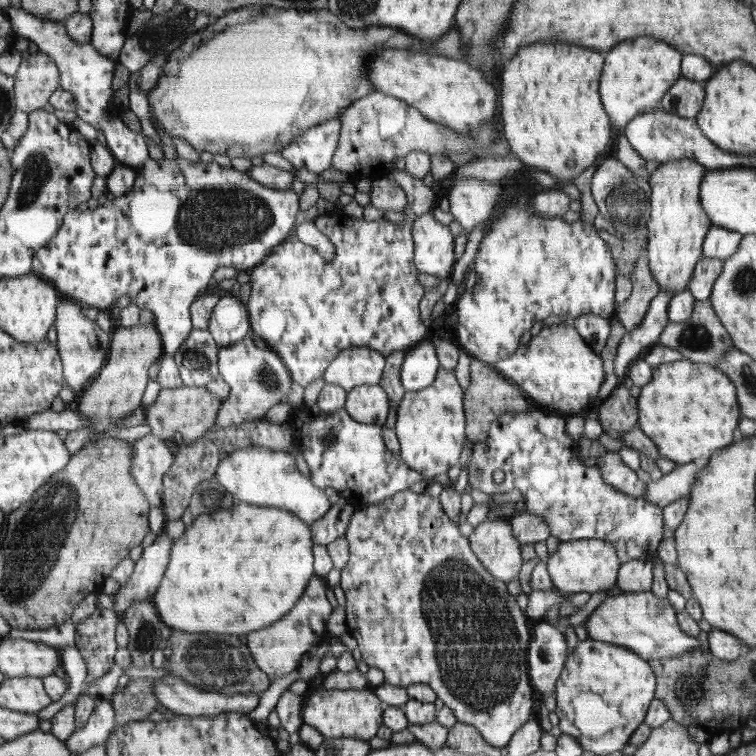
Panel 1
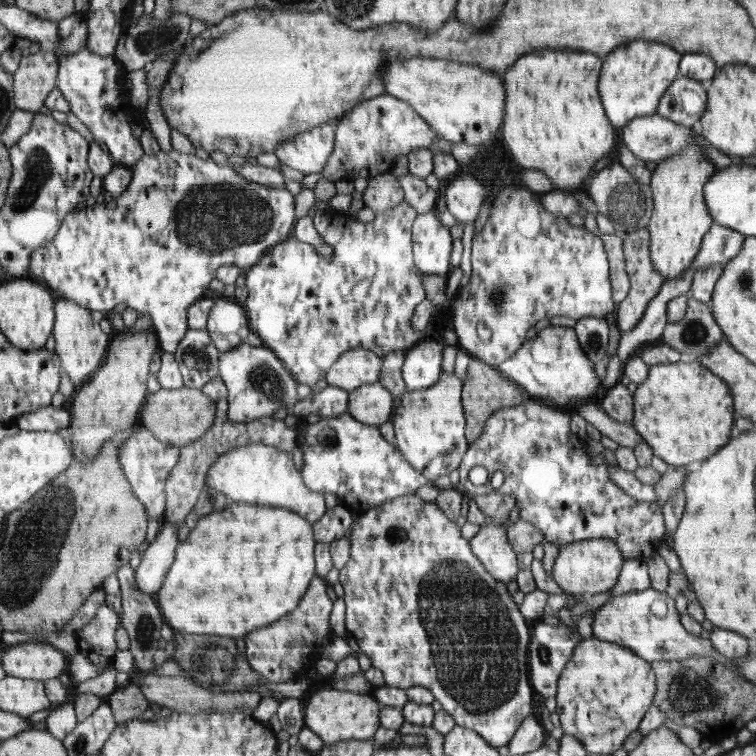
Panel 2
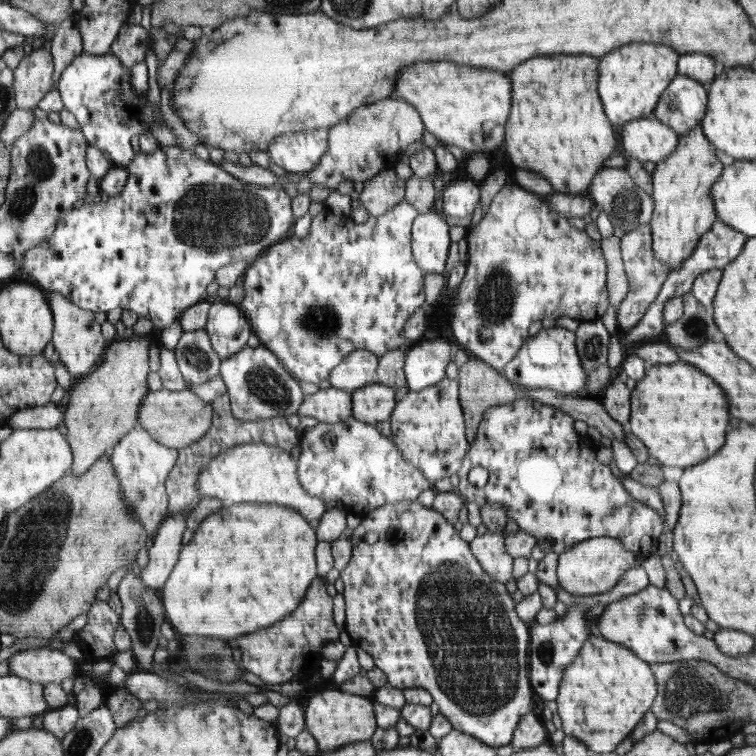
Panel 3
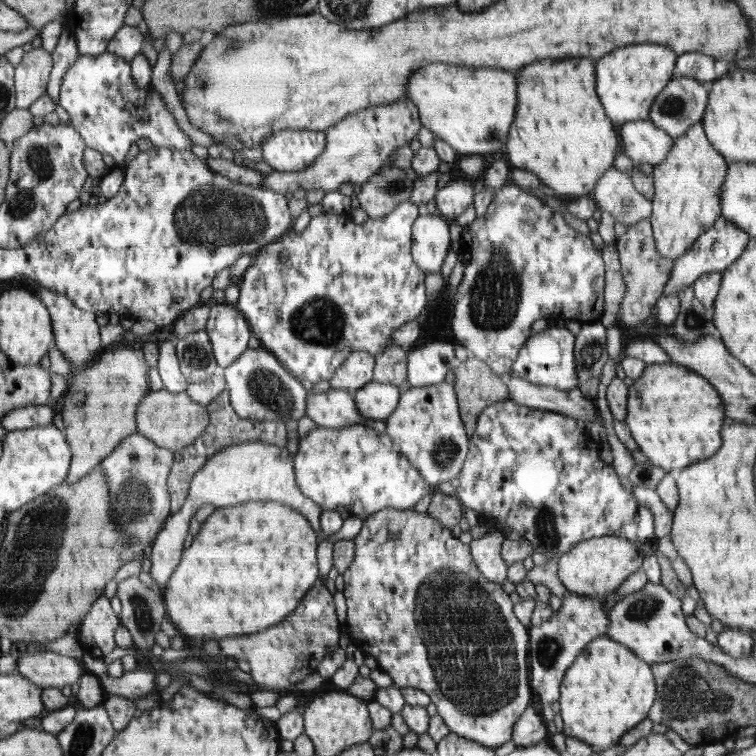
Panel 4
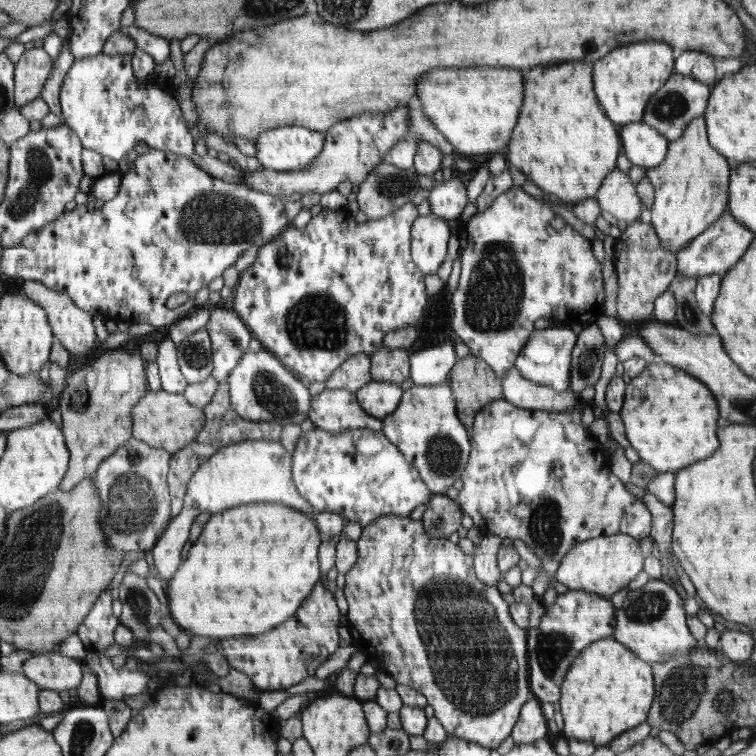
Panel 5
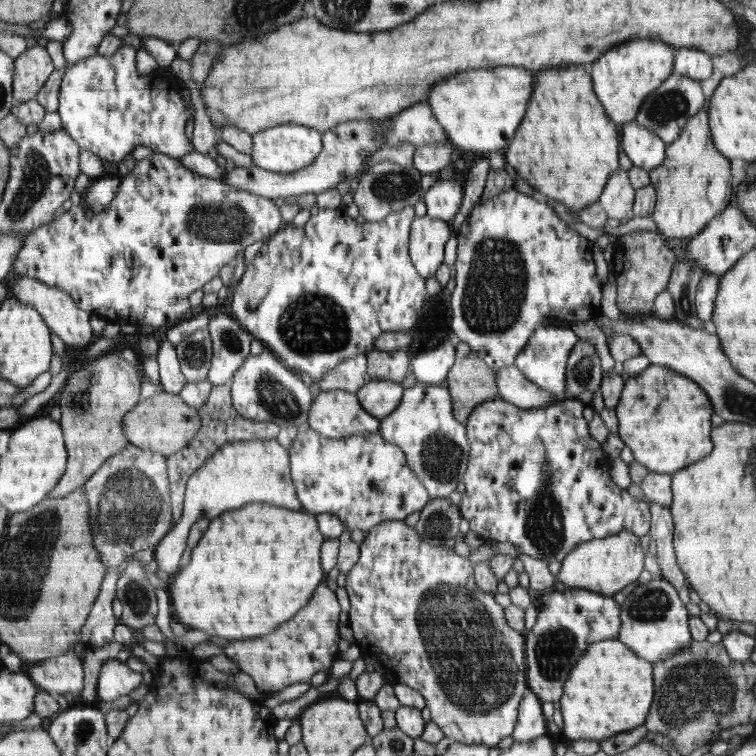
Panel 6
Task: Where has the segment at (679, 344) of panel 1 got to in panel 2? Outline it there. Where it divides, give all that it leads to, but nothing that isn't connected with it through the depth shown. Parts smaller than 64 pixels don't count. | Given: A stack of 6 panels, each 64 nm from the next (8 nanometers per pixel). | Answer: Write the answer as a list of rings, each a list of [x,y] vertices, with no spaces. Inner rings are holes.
[[[688,294],[688,308],[684,318],[680,322],[666,325],[660,343],[675,348],[682,355],[681,360],[688,362],[696,361],[700,356],[706,356],[714,346],[718,346],[724,340],[726,335],[716,322],[711,307]]]

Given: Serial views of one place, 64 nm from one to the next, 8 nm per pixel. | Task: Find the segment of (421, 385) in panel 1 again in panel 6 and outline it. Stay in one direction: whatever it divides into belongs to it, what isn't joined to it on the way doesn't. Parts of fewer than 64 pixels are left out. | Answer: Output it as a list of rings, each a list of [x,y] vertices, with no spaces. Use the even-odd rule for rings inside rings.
[[[454,339],[445,341],[435,349],[416,353],[412,358],[412,368],[418,383],[441,385],[447,380],[448,372],[456,359]]]

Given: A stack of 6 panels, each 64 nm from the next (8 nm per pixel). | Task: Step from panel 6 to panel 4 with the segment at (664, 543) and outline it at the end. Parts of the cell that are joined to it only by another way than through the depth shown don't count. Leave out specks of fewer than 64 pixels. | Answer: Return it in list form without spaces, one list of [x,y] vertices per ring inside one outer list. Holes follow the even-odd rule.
[[[634,485],[632,492],[634,492],[633,495],[636,500],[655,515],[654,533],[656,533],[656,540],[670,534],[673,525],[673,512],[662,502],[662,499],[656,493],[656,489]]]

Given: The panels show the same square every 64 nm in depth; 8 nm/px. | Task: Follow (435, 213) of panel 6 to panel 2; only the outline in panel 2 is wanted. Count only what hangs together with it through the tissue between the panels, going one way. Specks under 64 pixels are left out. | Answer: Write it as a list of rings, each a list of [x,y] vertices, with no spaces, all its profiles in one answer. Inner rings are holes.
[[[452,180],[445,190],[446,207],[458,223],[474,222],[490,190],[479,180]]]

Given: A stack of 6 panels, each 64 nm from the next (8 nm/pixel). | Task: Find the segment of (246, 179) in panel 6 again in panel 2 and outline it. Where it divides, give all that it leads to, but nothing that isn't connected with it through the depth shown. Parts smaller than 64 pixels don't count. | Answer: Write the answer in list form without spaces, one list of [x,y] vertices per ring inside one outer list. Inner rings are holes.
[[[389,94],[378,95],[361,102],[337,123],[336,145],[322,172],[322,181],[335,183],[338,180],[370,180],[376,175],[390,173],[402,154],[406,156],[421,149],[432,151],[432,146],[441,138],[408,103]]]

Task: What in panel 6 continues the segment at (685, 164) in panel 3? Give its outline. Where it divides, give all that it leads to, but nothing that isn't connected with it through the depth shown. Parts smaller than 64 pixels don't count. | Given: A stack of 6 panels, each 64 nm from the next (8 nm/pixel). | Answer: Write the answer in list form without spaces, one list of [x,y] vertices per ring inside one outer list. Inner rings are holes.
[[[707,106],[688,120],[675,142],[666,146],[664,162],[649,172],[649,180],[657,196],[652,213],[656,228],[664,236],[683,243],[693,239],[728,206],[733,180],[730,161],[712,143]]]

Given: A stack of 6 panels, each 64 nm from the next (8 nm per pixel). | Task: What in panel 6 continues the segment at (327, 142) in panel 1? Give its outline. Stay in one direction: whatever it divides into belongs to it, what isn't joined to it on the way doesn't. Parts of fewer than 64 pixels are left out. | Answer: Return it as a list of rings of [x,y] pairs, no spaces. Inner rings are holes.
[[[280,125],[251,136],[253,141],[252,160],[254,166],[278,174],[297,173],[306,169],[320,156],[324,149],[324,134],[300,125]]]

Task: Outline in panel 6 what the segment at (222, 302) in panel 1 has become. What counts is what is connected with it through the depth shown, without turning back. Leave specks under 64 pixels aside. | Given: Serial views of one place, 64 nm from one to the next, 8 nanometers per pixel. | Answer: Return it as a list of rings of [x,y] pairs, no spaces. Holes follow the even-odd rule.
[[[221,308],[211,311],[207,329],[213,342],[213,357],[206,378],[213,386],[230,386],[234,372],[250,354],[253,336]]]

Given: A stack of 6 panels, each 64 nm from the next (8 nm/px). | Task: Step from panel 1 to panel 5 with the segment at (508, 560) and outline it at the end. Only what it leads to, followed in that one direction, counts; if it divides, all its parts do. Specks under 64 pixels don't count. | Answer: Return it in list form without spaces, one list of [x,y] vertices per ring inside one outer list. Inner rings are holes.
[[[484,535],[482,541],[474,546],[473,565],[477,577],[487,586],[497,586],[504,574],[498,567],[498,551],[503,538],[496,535]]]

